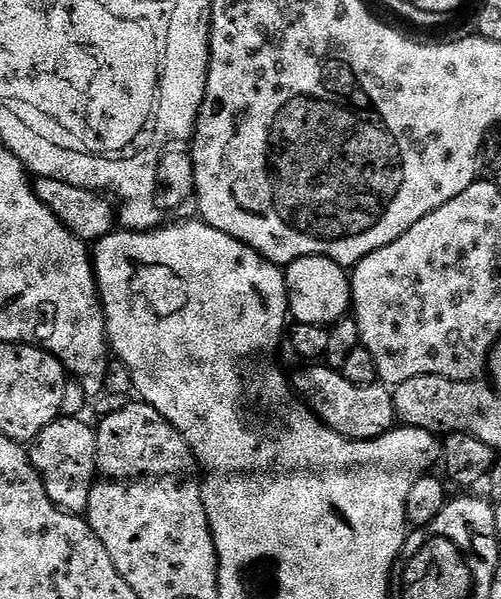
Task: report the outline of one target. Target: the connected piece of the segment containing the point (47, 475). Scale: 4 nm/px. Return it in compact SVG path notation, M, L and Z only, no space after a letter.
M59 418L42 429L29 445L28 455L38 471L48 498L58 508L75 514L85 513L98 470L98 433L82 418Z

